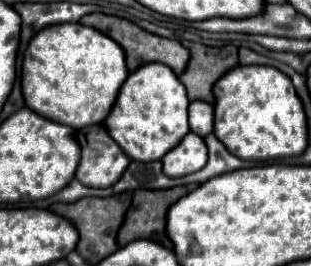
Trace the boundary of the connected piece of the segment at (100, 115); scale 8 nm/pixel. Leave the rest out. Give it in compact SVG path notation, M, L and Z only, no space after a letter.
M84 24L48 26L30 40L24 52L22 92L26 106L72 128L104 122L126 78L124 50L112 38Z

